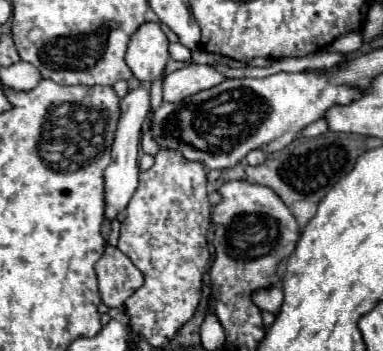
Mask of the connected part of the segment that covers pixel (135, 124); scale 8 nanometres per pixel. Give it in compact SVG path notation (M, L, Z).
M141 85L139 89L129 91L123 99L121 99L121 117L119 117L119 125L115 131L115 141L111 147L111 157L113 161L109 163L109 167L105 169L105 201L107 201L107 211L105 218L109 221L115 220L117 213L121 213L129 199L133 197L137 185L139 185L139 167L137 167L137 151L139 151L139 137L141 137L141 127L145 121L145 115L149 111L151 103L149 103L149 91L145 85Z

